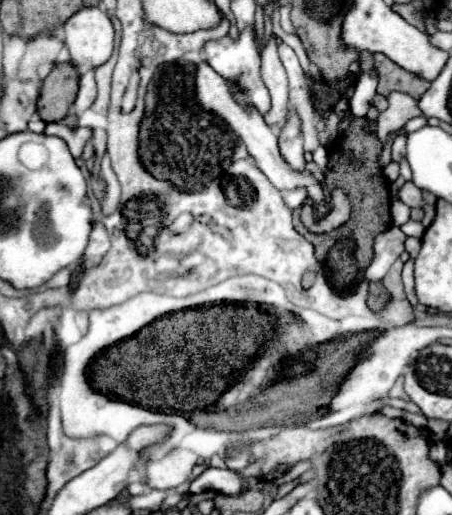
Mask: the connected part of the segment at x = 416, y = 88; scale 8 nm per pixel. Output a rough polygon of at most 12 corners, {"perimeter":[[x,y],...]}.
{"perimeter":[[373,55],[379,71],[377,93],[401,91],[419,99],[429,81]]}

